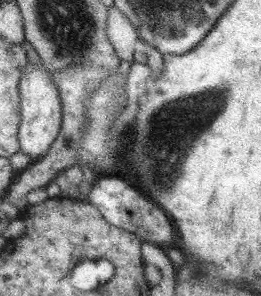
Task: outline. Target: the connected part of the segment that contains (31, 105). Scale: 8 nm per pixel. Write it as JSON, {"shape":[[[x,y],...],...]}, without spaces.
{"shape":[[[41,62],[36,65],[25,65],[25,70],[21,73],[18,82],[20,96],[20,122],[18,128],[19,151],[27,154],[30,160],[41,158],[60,130],[62,112],[60,109],[60,98],[56,86],[51,77],[42,68]]]}

